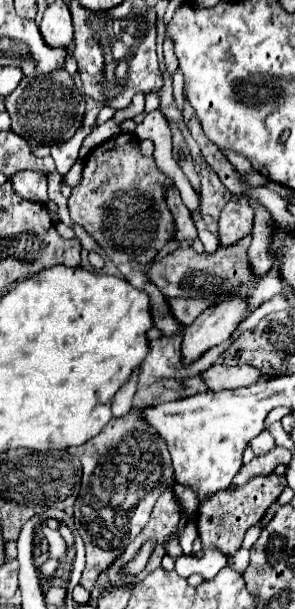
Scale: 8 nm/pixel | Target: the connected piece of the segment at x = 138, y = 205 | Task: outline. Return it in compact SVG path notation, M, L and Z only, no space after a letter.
M118 134L96 146L84 160L82 182L72 190L68 198L70 216L80 224L110 256L122 276L138 290L150 294L154 326L166 332L166 336L182 336L184 326L176 324L164 294L150 284L144 276L144 266L160 252L160 248L174 238L176 226L172 212L166 206L162 186L172 184L154 164L154 158L146 158L140 152L138 138L134 134Z

